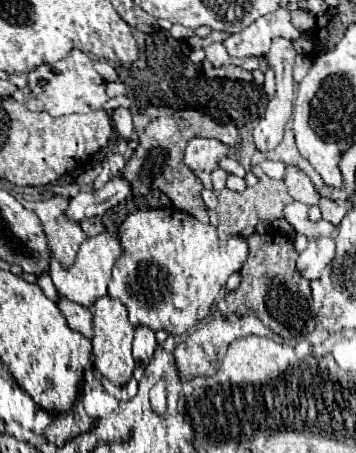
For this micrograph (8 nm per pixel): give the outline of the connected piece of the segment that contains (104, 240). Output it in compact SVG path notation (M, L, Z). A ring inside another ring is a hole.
M99 234L93 238L87 238L77 252L77 260L71 268L63 268L59 264L59 260L51 258L51 270L49 276L53 278L59 294L67 296L71 302L77 302L81 306L93 306L97 298L107 294L107 282L111 280L111 268L115 264L115 260L121 256L121 242L117 238L117 234Z

